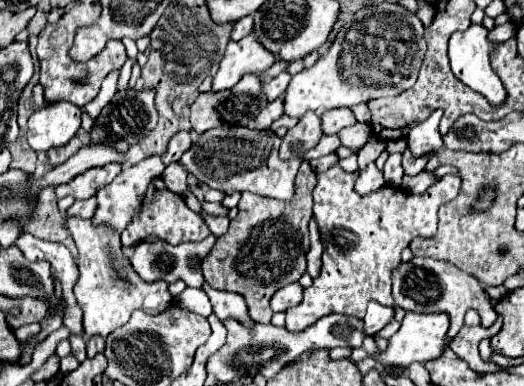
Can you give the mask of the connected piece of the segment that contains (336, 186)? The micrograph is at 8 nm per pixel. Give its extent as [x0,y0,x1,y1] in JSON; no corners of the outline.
[285,165,461,331]

